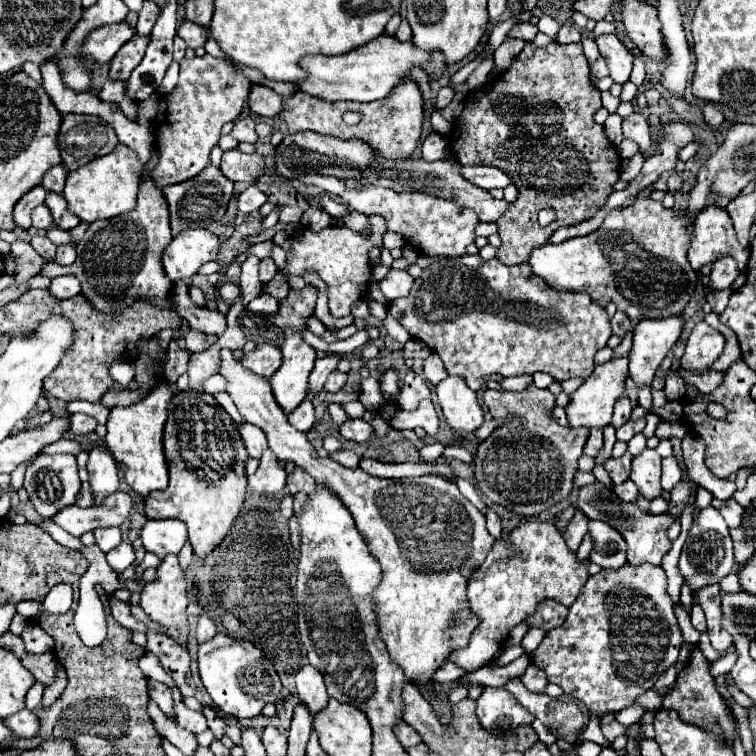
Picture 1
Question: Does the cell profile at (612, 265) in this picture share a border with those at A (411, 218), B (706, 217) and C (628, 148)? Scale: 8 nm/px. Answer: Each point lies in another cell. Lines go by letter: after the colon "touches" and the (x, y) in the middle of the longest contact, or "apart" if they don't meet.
A: apart
B: touches (686, 252)
C: apart

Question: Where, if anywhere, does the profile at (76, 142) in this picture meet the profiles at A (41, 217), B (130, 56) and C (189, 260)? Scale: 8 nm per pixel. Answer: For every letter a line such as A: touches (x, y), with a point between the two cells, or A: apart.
A: apart
B: apart
C: apart

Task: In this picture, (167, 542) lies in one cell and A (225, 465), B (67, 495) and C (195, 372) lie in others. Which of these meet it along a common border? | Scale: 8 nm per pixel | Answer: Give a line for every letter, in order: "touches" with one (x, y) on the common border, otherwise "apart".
A: touches (173, 519)
B: apart
C: apart

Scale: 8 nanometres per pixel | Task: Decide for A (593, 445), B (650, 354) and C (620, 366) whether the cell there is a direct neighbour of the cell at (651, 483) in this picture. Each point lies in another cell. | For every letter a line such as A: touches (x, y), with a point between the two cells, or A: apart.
A: apart
B: apart
C: apart

